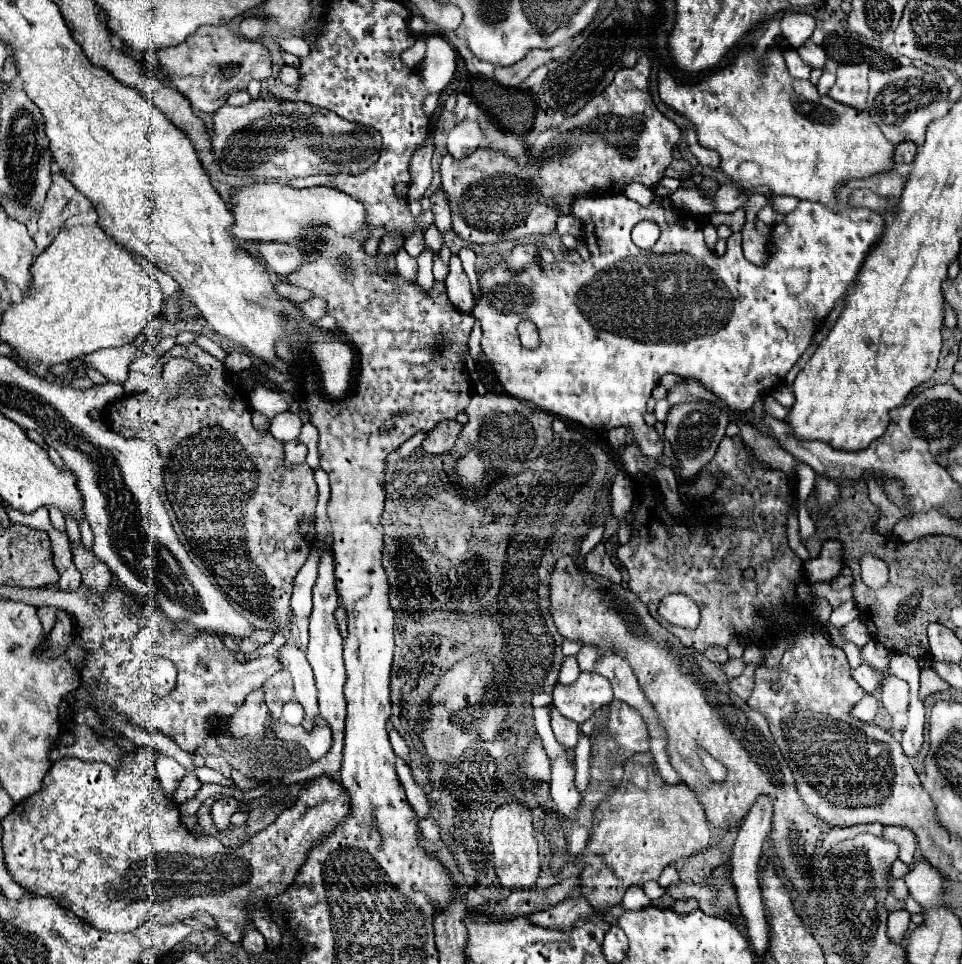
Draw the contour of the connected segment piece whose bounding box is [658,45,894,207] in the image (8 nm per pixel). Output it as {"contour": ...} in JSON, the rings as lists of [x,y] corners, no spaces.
{"contour":[[[750,45],[744,51],[740,51],[732,63],[728,63],[724,69],[706,75],[704,79],[700,79],[698,83],[682,83],[678,79],[672,77],[672,73],[666,67],[660,67],[658,73],[658,91],[660,91],[660,99],[670,105],[676,113],[686,115],[698,133],[698,143],[706,149],[712,149],[720,155],[720,167],[724,169],[724,173],[730,177],[731,181],[744,189],[758,187],[758,185],[766,185],[772,193],[776,195],[790,195],[796,199],[808,199],[808,201],[820,201],[828,207],[836,207],[836,197],[834,197],[834,187],[842,185],[842,181],[848,181],[850,177],[868,177],[870,173],[882,173],[882,169],[892,169],[894,161],[892,161],[892,151],[894,145],[890,145],[890,141],[886,141],[886,137],[882,135],[882,131],[878,129],[878,125],[874,125],[874,121],[870,121],[870,115],[866,111],[856,111],[852,107],[840,105],[838,101],[826,97],[820,97],[816,87],[810,81],[798,81],[794,77],[790,77],[784,57],[780,53],[780,49],[776,45],[772,45],[770,49],[766,49],[764,53],[756,53],[756,49]]]}

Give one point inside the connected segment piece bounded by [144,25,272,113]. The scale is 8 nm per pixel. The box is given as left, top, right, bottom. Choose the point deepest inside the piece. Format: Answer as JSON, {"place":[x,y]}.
{"place":[214,62]}

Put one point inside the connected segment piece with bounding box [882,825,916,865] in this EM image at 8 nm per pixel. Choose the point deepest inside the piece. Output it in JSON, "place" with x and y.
{"place":[905,839]}

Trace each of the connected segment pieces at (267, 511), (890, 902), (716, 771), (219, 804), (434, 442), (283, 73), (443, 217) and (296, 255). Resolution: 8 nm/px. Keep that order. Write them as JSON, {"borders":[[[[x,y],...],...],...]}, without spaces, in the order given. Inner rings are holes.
{"borders":[[[[190,343],[190,345],[174,345],[164,357],[160,357],[160,361],[154,365],[154,371],[152,371],[152,373],[154,373],[154,389],[150,389],[150,391],[146,391],[146,393],[136,393],[136,395],[124,395],[124,397],[112,401],[112,403],[104,409],[104,417],[102,417],[102,419],[108,423],[110,429],[114,429],[116,433],[120,433],[122,437],[140,437],[140,439],[152,441],[152,443],[160,449],[160,459],[162,459],[162,463],[160,463],[160,467],[152,467],[152,471],[156,471],[156,473],[154,473],[156,487],[158,487],[160,499],[162,499],[162,503],[164,503],[164,507],[166,507],[166,513],[168,513],[167,506],[171,506],[170,503],[172,503],[172,509],[174,509],[174,513],[176,513],[176,517],[178,517],[178,521],[180,521],[180,525],[182,525],[182,533],[184,533],[186,541],[190,543],[192,553],[194,553],[194,555],[202,561],[202,565],[216,577],[218,585],[224,589],[224,593],[226,593],[230,599],[238,601],[244,609],[248,609],[248,611],[252,611],[252,613],[256,613],[256,615],[266,615],[266,617],[272,621],[276,633],[288,631],[288,629],[290,629],[290,615],[292,615],[292,607],[290,607],[292,583],[294,583],[296,573],[298,573],[300,567],[304,565],[304,557],[308,557],[308,549],[306,549],[306,545],[302,545],[302,541],[298,541],[298,537],[294,537],[294,529],[298,529],[298,521],[300,521],[302,517],[310,517],[310,519],[312,519],[314,507],[316,507],[316,497],[318,497],[312,469],[310,469],[306,463],[302,463],[302,465],[288,465],[288,463],[286,463],[286,465],[284,465],[284,461],[282,461],[282,459],[284,459],[284,455],[282,455],[284,443],[278,441],[278,439],[274,439],[270,433],[264,433],[264,435],[262,435],[262,433],[258,433],[258,431],[254,429],[252,419],[250,419],[250,413],[252,413],[252,411],[250,411],[250,405],[248,405],[248,401],[246,401],[244,397],[240,397],[240,395],[236,393],[236,389],[226,381],[226,369],[224,369],[222,361],[218,361],[218,359],[212,357],[210,353],[202,351],[198,345],[194,345],[194,343]],[[174,357],[182,357],[182,359],[194,361],[198,367],[206,369],[206,371],[208,371],[208,373],[206,373],[206,381],[210,379],[210,383],[212,383],[212,387],[214,387],[216,393],[210,395],[210,397],[204,397],[204,395],[200,395],[200,393],[196,393],[196,395],[194,395],[194,393],[188,393],[186,399],[168,399],[168,401],[158,399],[158,397],[164,393],[162,369],[164,369],[164,365],[166,365],[170,359],[174,359]]],[[[888,871],[888,897],[886,897],[886,909],[888,909],[888,913],[890,911],[900,911],[900,909],[906,909],[906,903],[904,903],[904,899],[896,899],[894,895],[892,895],[892,877],[890,877],[890,871]]],[[[702,753],[702,761],[704,761],[704,765],[706,765],[708,773],[712,775],[712,779],[720,781],[720,779],[724,779],[724,777],[726,777],[726,767],[724,767],[722,763],[718,763],[714,757],[710,757],[708,753]]],[[[220,797],[212,807],[212,817],[214,817],[216,829],[226,831],[230,827],[230,817],[236,811],[238,811],[238,801],[234,797]]],[[[442,421],[432,431],[428,431],[426,439],[422,441],[422,449],[430,455],[448,453],[456,443],[460,431],[462,431],[462,425],[458,421]]],[[[284,65],[282,69],[280,69],[280,73],[278,73],[278,77],[280,77],[280,81],[282,83],[298,83],[298,77],[300,77],[300,73],[294,69],[294,67],[290,67],[290,65]]],[[[438,189],[434,195],[432,195],[432,211],[434,211],[434,223],[438,227],[440,233],[446,233],[450,231],[450,207],[448,207],[448,201],[446,201],[446,193],[442,193],[442,189]]],[[[258,241],[256,245],[240,243],[240,249],[246,253],[252,253],[256,257],[260,255],[264,259],[264,263],[282,277],[286,277],[290,271],[298,269],[306,259],[306,255],[300,249],[294,249],[294,245],[284,245],[278,241],[264,241],[264,243]]]]}

